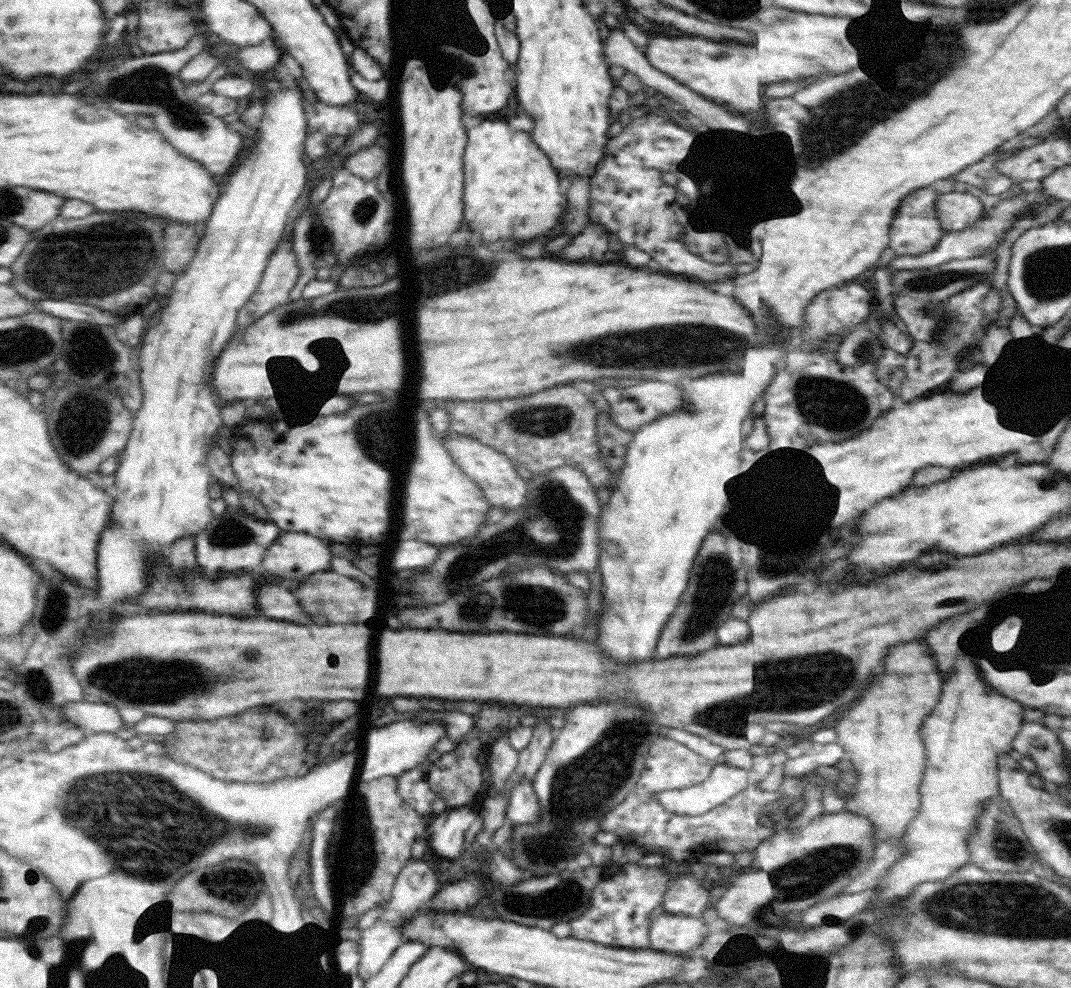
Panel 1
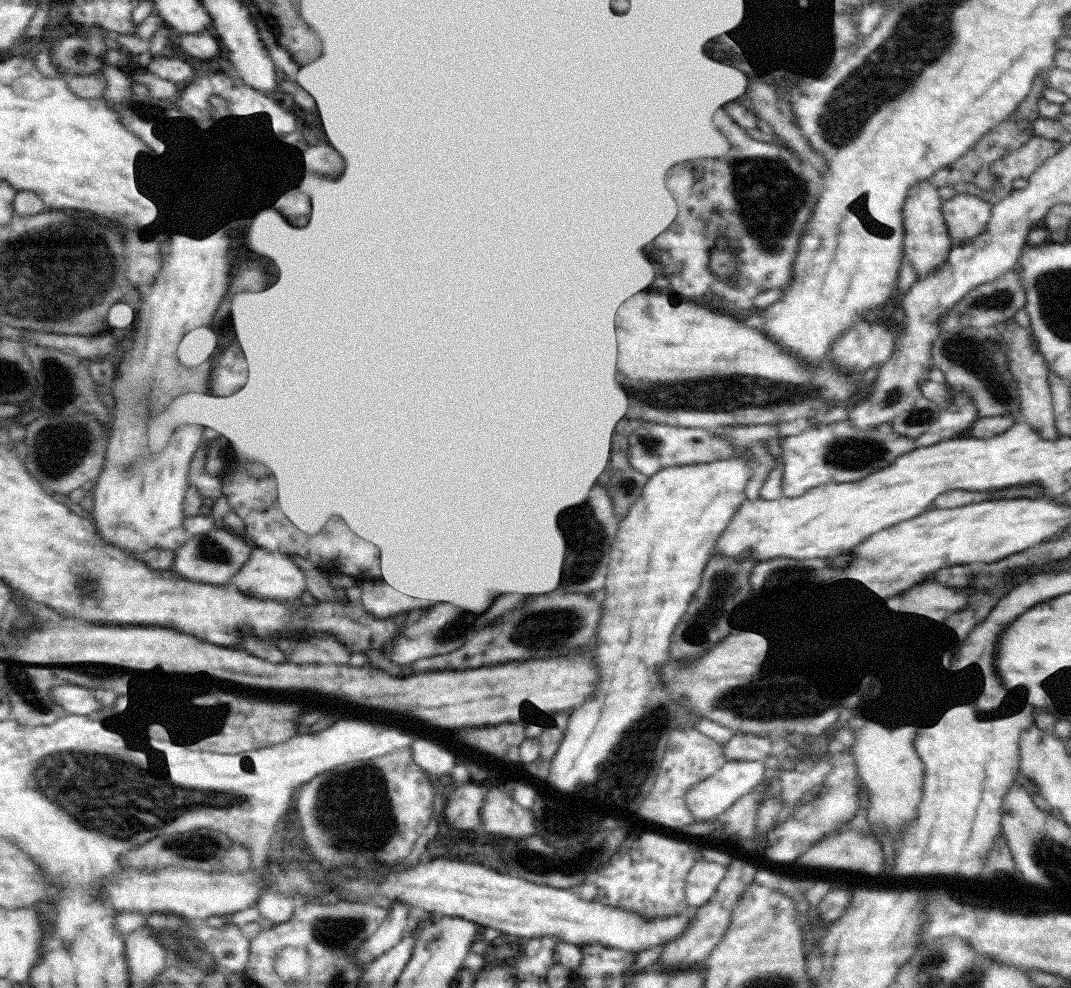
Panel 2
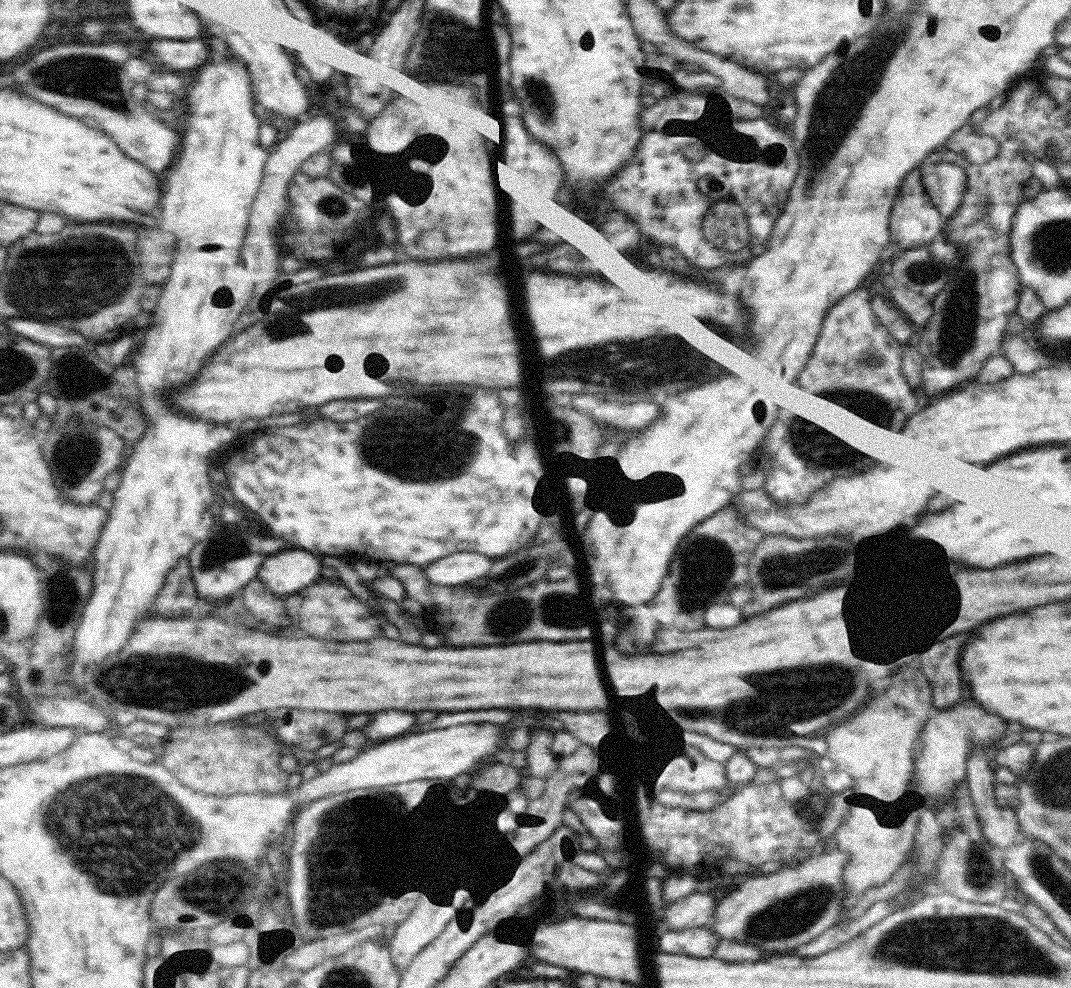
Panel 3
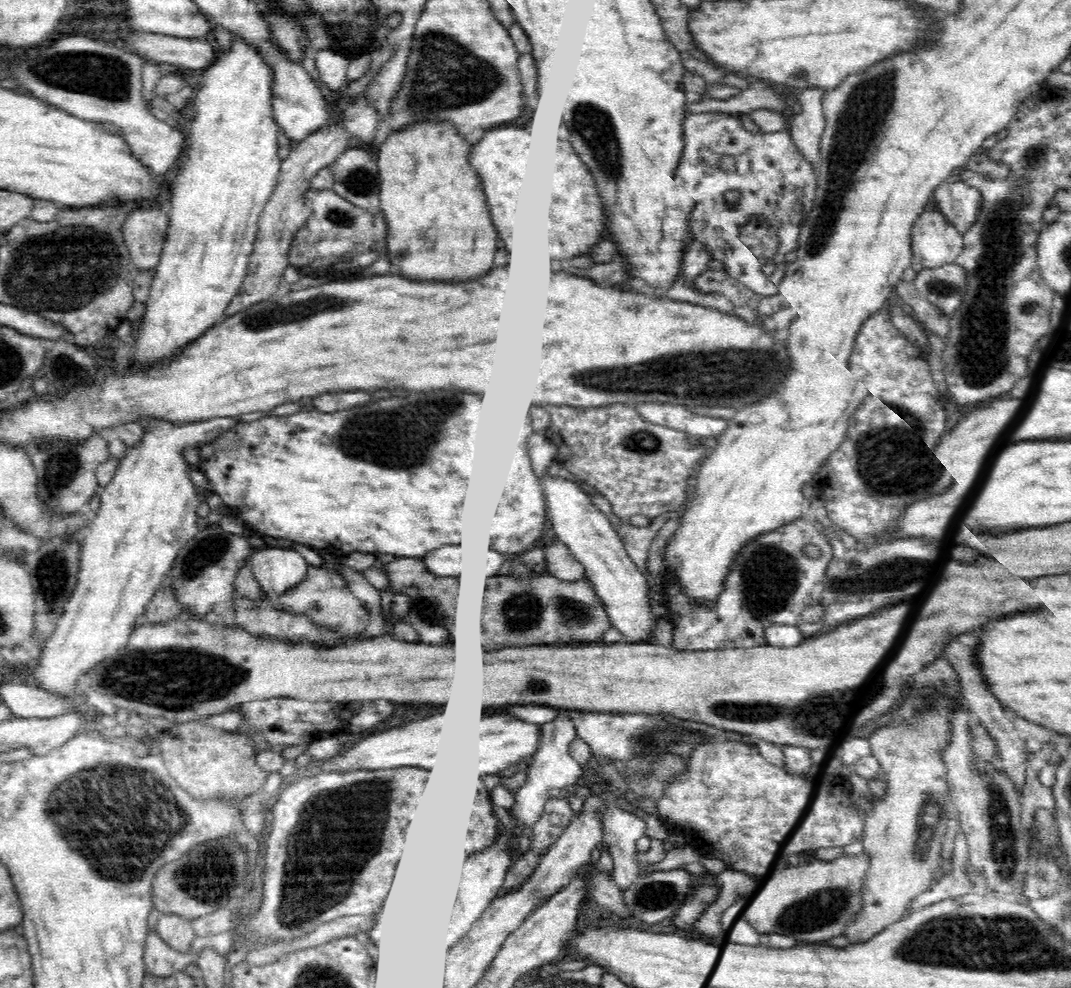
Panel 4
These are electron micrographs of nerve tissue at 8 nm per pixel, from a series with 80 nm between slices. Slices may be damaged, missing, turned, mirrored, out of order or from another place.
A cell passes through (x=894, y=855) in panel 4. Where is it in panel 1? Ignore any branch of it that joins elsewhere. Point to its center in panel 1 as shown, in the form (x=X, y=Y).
(x=881, y=735)

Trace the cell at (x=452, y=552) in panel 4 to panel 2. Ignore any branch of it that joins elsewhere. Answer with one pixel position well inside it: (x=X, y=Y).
(x=383, y=598)

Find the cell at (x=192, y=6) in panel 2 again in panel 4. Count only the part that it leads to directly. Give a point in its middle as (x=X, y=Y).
(x=154, y=4)

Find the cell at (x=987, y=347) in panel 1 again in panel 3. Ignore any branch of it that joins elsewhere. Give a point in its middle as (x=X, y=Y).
(x=1026, y=360)

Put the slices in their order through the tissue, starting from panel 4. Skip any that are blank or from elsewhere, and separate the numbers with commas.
4, 3, 1, 2

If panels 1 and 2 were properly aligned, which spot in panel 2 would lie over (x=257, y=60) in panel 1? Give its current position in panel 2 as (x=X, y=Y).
(x=190, y=46)

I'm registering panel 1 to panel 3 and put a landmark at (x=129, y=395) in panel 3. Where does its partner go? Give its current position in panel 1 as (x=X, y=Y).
(x=139, y=373)

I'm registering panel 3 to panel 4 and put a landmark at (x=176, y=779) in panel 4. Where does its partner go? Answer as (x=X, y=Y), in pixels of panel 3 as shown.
(x=186, y=789)

